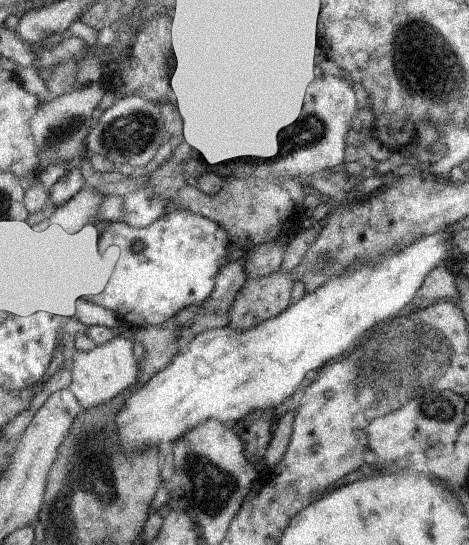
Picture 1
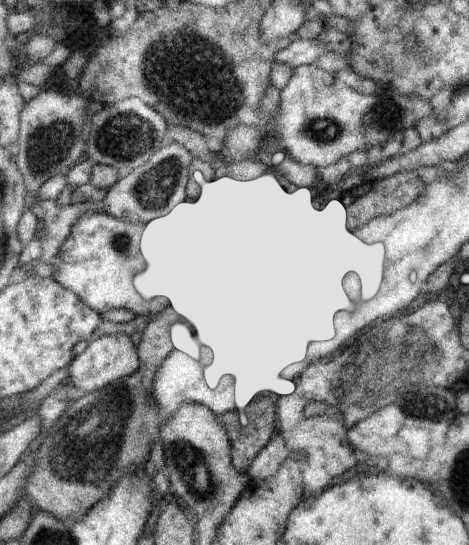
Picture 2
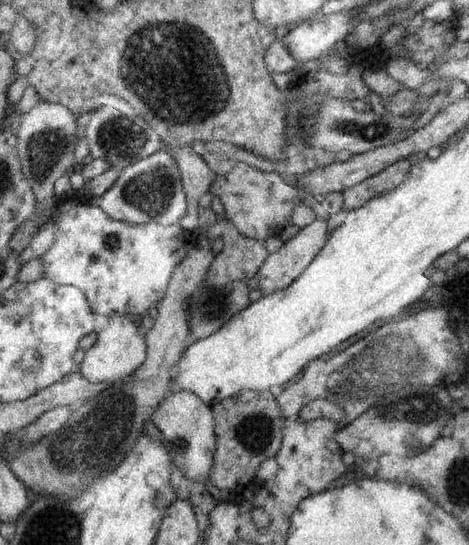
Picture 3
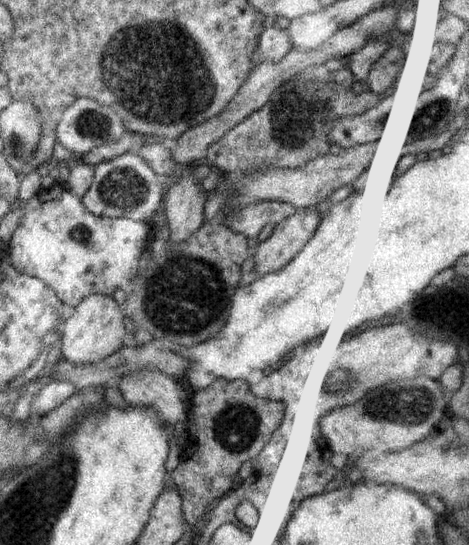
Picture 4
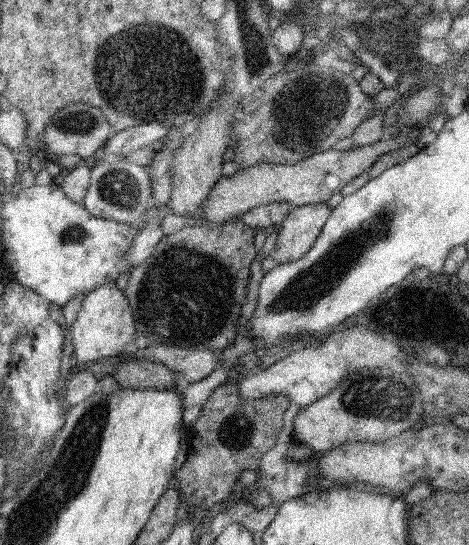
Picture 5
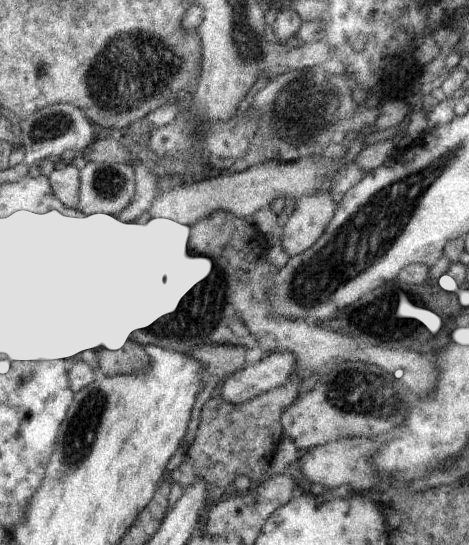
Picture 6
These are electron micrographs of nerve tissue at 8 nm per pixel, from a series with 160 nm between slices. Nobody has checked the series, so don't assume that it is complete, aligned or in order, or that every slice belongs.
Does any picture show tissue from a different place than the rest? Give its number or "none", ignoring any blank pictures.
none

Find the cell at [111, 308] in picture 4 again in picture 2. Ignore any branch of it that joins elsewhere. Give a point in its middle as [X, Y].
[113, 357]

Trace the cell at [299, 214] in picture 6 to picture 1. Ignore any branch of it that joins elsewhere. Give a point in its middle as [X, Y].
[260, 299]

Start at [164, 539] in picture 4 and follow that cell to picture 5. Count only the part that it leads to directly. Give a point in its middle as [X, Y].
[161, 525]

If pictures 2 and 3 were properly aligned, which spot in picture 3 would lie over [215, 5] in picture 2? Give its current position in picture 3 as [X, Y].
[210, 2]

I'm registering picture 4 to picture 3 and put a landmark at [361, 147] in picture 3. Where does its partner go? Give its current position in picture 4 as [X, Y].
[357, 147]

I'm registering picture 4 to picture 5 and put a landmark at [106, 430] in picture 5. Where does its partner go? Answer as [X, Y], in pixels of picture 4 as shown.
[93, 426]

